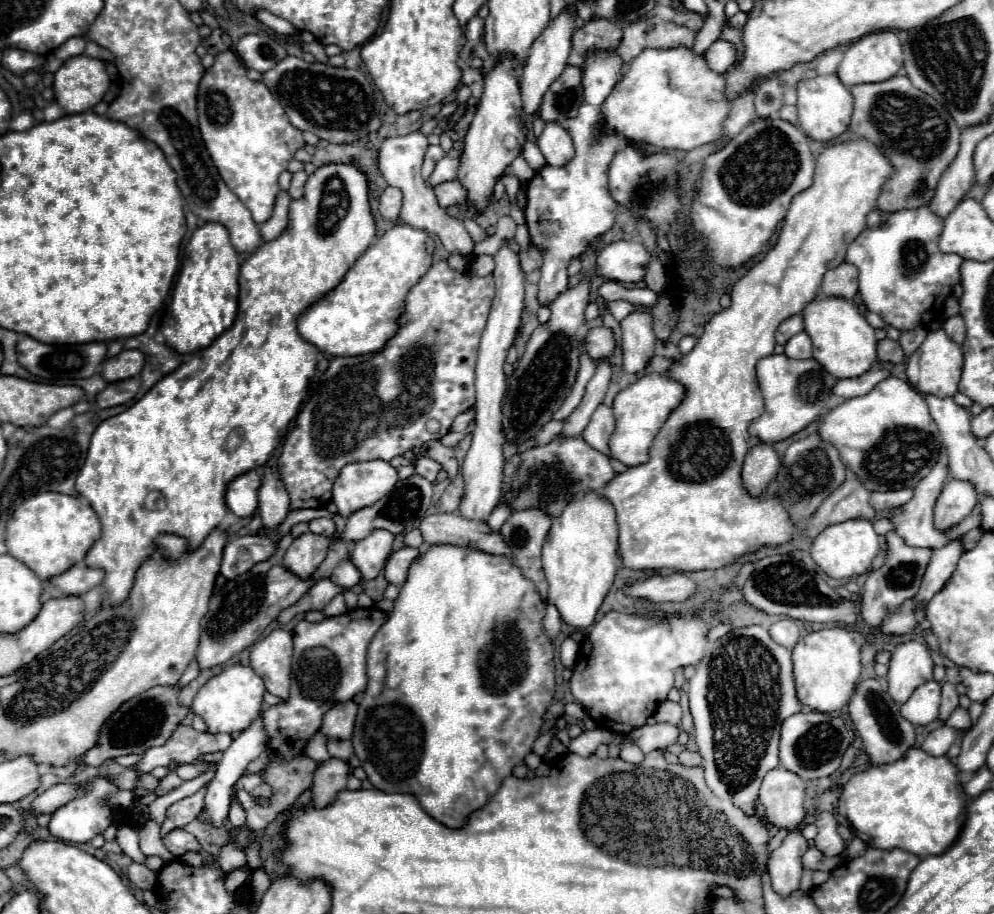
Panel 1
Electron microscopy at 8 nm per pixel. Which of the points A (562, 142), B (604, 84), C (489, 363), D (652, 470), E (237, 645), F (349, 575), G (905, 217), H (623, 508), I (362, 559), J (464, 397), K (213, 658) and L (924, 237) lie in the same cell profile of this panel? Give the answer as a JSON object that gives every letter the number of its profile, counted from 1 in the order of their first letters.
{"A":1,"B":2,"C":3,"D":4,"E":5,"F":6,"G":7,"H":4,"I":8,"J":9,"K":5,"L":7}

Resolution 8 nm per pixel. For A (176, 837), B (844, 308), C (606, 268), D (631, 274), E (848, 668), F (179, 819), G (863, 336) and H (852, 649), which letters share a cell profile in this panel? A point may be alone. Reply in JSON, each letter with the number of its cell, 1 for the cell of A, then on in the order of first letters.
{"A":1,"B":2,"C":3,"D":3,"E":4,"F":5,"G":2,"H":4}

